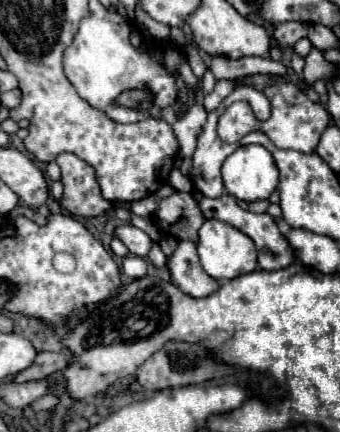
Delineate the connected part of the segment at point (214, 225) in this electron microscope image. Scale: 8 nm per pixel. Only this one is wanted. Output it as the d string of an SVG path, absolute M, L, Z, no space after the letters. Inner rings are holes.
M206 220L204 226L200 228L198 236L200 236L200 242L196 248L198 248L200 264L202 264L204 272L208 276L212 276L214 280L232 280L236 276L254 272L258 268L254 242L240 230L236 230L224 222L218 222L218 220Z

